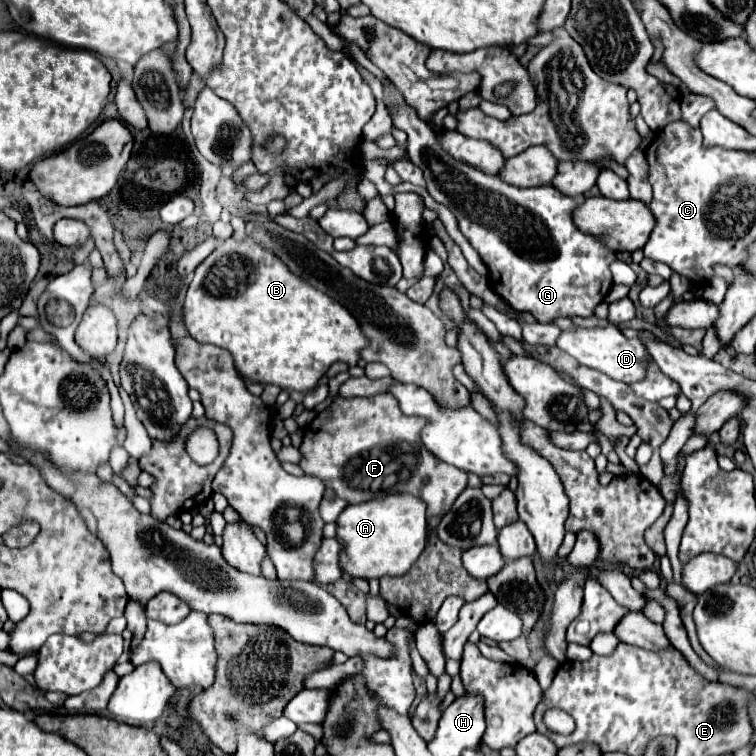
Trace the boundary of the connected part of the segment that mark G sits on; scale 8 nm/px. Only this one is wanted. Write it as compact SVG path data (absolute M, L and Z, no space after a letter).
M392 82L384 84L384 104L392 118L394 128L408 134L406 152L410 160L424 170L428 194L436 202L448 206L450 212L456 216L460 232L486 264L490 272L488 280L496 290L496 294L500 294L514 310L532 312L536 320L542 324L550 324L556 318L594 316L594 308L606 298L606 294L612 288L610 262L616 260L616 254L610 252L606 246L602 246L602 242L594 240L590 234L584 234L574 226L572 210L576 208L576 200L564 196L550 184L536 188L516 188L502 182L498 176L490 176L474 166L454 160L450 154L442 152L434 128L418 118L414 108L406 104L406 100Z

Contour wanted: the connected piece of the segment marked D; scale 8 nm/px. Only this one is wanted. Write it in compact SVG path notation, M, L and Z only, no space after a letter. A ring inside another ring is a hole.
M606 326L606 328L574 328L574 330L564 330L562 336L556 342L558 348L574 356L580 364L594 368L602 374L608 374L610 378L618 382L638 382L646 376L646 370L650 366L650 354L646 348L646 342L642 338L626 338L618 328Z

